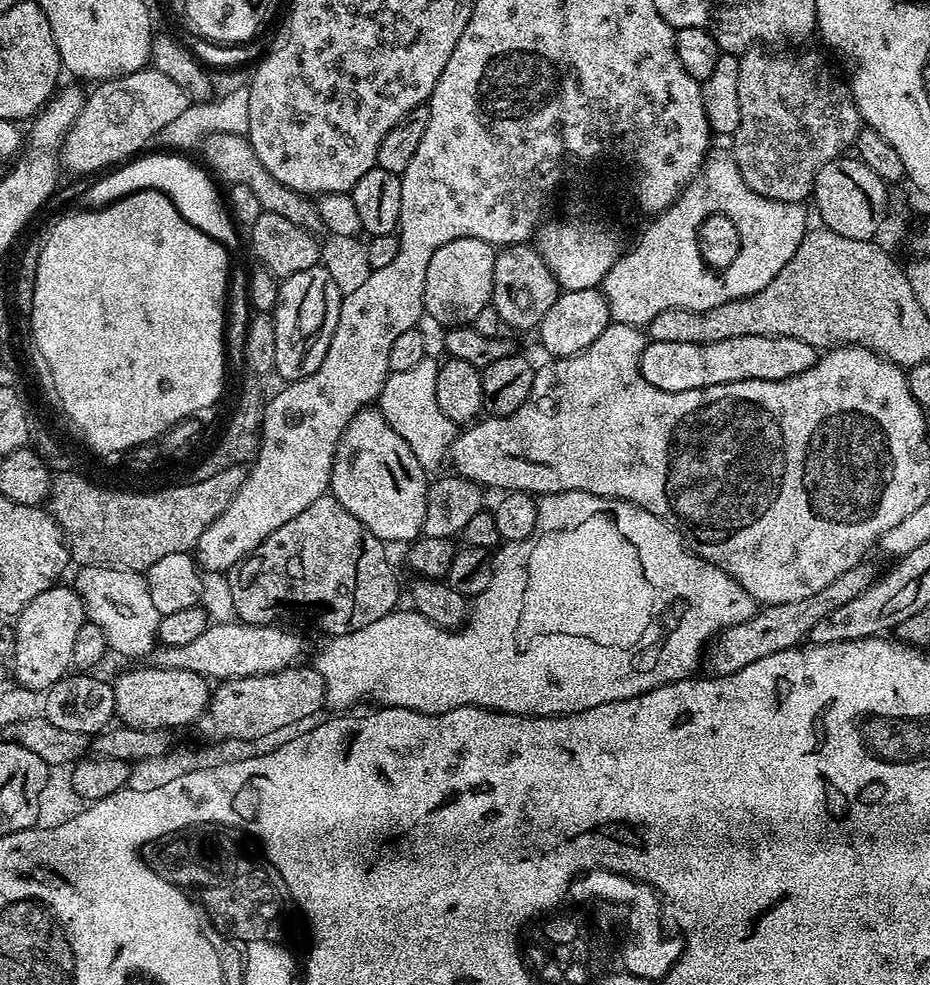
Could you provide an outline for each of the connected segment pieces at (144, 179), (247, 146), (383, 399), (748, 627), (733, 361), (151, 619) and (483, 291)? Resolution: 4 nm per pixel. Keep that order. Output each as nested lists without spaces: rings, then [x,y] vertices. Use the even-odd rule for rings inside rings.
[[[140,154],[135,158],[105,171],[84,192],[85,205],[92,208],[103,208],[105,204],[112,204],[121,200],[132,192],[151,190],[162,192],[172,199],[173,206],[198,230],[202,230],[208,237],[214,238],[220,245],[234,250],[238,244],[238,231],[235,221],[227,210],[223,195],[219,194],[217,183],[213,177],[199,164],[191,164],[183,160],[180,154],[160,154],[164,156],[148,156]]]
[[[214,133],[204,139],[198,152],[204,155],[203,163],[217,181],[225,180],[225,185],[228,186],[234,184],[250,186],[250,190],[254,190],[254,194],[258,198],[261,212],[282,214],[282,218],[290,218],[290,222],[294,222],[294,226],[302,226],[309,230],[324,228],[323,220],[319,217],[317,201],[305,196],[302,192],[290,190],[290,186],[282,186],[282,182],[278,182],[278,178],[274,178],[274,174],[270,174],[270,170],[266,170],[266,166],[262,166],[258,154],[254,154],[254,146],[248,141],[247,135]]]
[[[426,358],[418,362],[418,366],[405,372],[394,372],[382,386],[378,407],[380,412],[390,422],[390,426],[401,438],[406,446],[414,450],[414,458],[418,458],[420,465],[426,470],[433,470],[440,463],[445,463],[446,457],[452,451],[452,443],[456,441],[458,426],[442,409],[436,401],[436,379],[438,378],[437,361]]]
[[[868,563],[855,564],[853,568],[846,570],[846,574],[834,578],[830,586],[818,590],[818,594],[810,594],[810,598],[802,598],[799,602],[769,604],[753,611],[751,618],[746,622],[724,629],[711,641],[707,649],[707,671],[714,676],[729,676],[742,670],[742,666],[750,666],[750,662],[758,662],[758,658],[766,658],[769,654],[778,654],[778,650],[803,645],[808,640],[810,630],[814,630],[814,622],[819,622],[826,618],[826,614],[846,606],[846,602],[853,601],[860,594],[866,594],[868,587],[878,578],[875,566]]]
[[[789,336],[722,338],[722,342],[709,344],[654,340],[645,343],[640,369],[642,378],[646,378],[650,386],[658,386],[658,390],[681,392],[743,380],[785,380],[810,370],[817,359],[818,350],[814,346]]]
[[[84,566],[77,572],[80,573],[74,587],[82,598],[87,619],[102,626],[102,634],[106,634],[112,652],[120,648],[120,640],[124,640],[124,644],[136,644],[136,640],[148,644],[148,640],[158,640],[161,614],[150,599],[145,573],[107,566]]]
[[[458,238],[454,242],[446,242],[446,246],[438,246],[434,250],[434,258],[430,258],[430,266],[426,266],[426,286],[424,287],[424,311],[433,316],[443,326],[468,326],[478,314],[492,303],[492,287],[494,286],[494,258],[497,249],[493,245],[482,242],[478,238]]]

